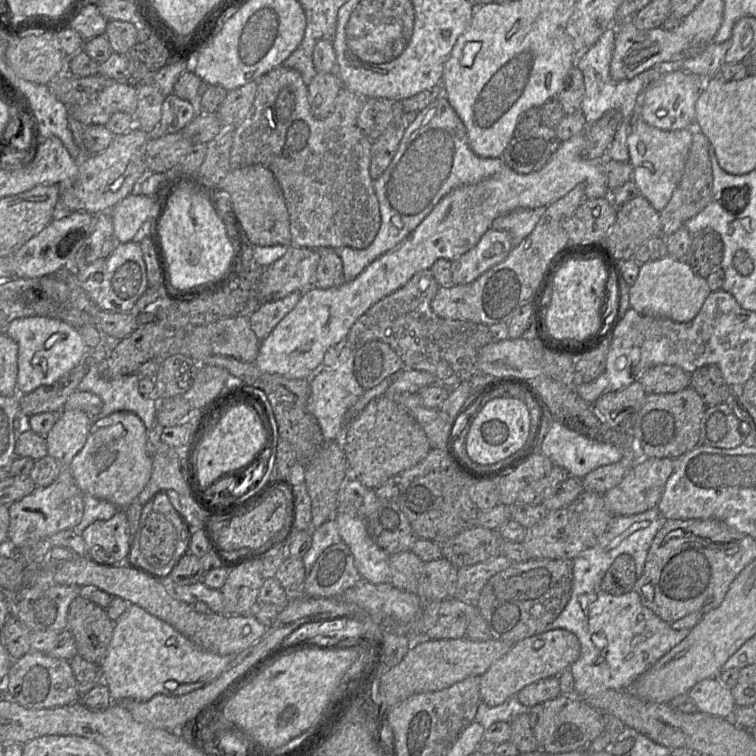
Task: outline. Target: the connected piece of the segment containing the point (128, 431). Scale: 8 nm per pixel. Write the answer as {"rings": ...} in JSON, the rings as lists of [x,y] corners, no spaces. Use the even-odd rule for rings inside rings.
{"rings":[[[120,411],[93,422],[85,445],[65,468],[69,468],[84,495],[109,501],[124,510],[149,482],[152,465],[148,431],[143,422],[134,413]]]}

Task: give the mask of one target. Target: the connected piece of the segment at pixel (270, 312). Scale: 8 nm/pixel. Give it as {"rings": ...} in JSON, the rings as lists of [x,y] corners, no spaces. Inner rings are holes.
{"rings":[[[291,292],[281,299],[263,303],[249,315],[250,327],[260,341],[296,306],[301,294]]]}

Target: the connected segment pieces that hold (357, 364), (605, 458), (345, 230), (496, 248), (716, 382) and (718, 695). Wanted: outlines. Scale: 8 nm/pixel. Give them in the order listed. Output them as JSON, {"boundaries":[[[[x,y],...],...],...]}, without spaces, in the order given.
{"boundaries":[[[[368,341],[355,349],[353,373],[363,390],[369,390],[385,378],[403,369],[398,354],[386,343]]],[[[556,419],[551,421],[541,442],[540,452],[548,457],[554,465],[565,469],[570,476],[577,478],[583,478],[596,468],[618,462],[623,457],[623,451],[615,445],[584,436]]],[[[278,66],[270,70],[257,80],[257,93],[251,109],[242,122],[233,129],[233,144],[230,151],[230,169],[238,169],[248,165],[260,164],[267,167],[275,176],[285,199],[289,213],[291,243],[290,245],[306,248],[329,247],[333,249],[351,247],[354,249],[367,248],[374,240],[381,223],[379,202],[375,193],[373,179],[370,176],[371,146],[370,140],[357,124],[358,114],[361,110],[364,98],[342,86],[330,114],[323,118],[316,118],[308,101],[308,86],[302,79],[301,74],[286,66]]],[[[490,228],[473,248],[452,261],[452,283],[463,285],[473,282],[502,262],[513,247],[513,239],[507,231]]],[[[705,365],[690,375],[690,386],[700,395],[707,406],[726,402],[731,386],[725,381],[718,366]]],[[[719,678],[704,679],[687,694],[696,703],[699,712],[708,715],[729,719],[737,708],[731,689],[724,686]]]]}

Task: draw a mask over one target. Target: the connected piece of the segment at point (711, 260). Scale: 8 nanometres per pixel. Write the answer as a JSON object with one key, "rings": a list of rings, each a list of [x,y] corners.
{"rings":[[[710,228],[692,234],[692,242],[684,261],[692,271],[707,278],[722,266],[724,244],[721,236]]]}

